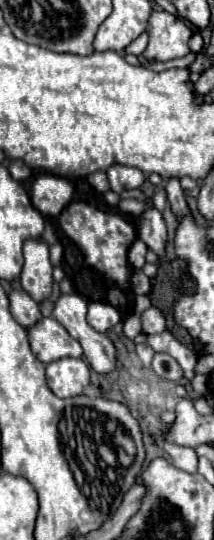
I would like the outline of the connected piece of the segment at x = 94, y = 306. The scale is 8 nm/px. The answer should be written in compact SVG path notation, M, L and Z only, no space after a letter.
M90 303L90 305L88 305L88 315L86 315L86 319L88 319L88 323L90 323L96 331L106 333L106 331L112 329L122 317L120 317L120 313L118 313L112 305L108 305L108 303Z

